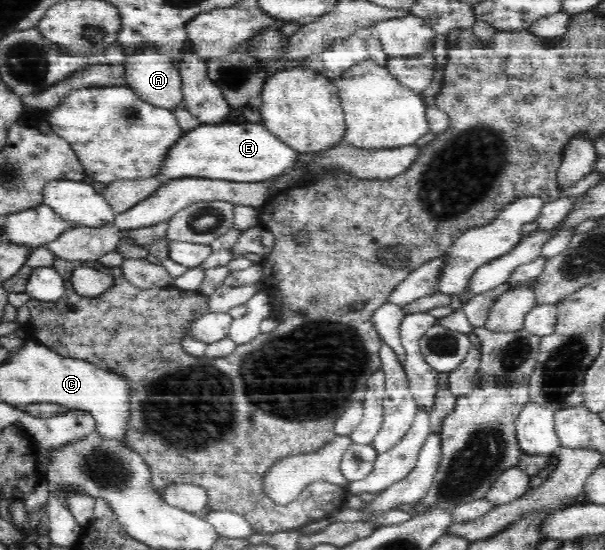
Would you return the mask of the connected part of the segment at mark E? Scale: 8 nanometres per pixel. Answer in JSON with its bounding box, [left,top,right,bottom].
[156,123,299,182]

